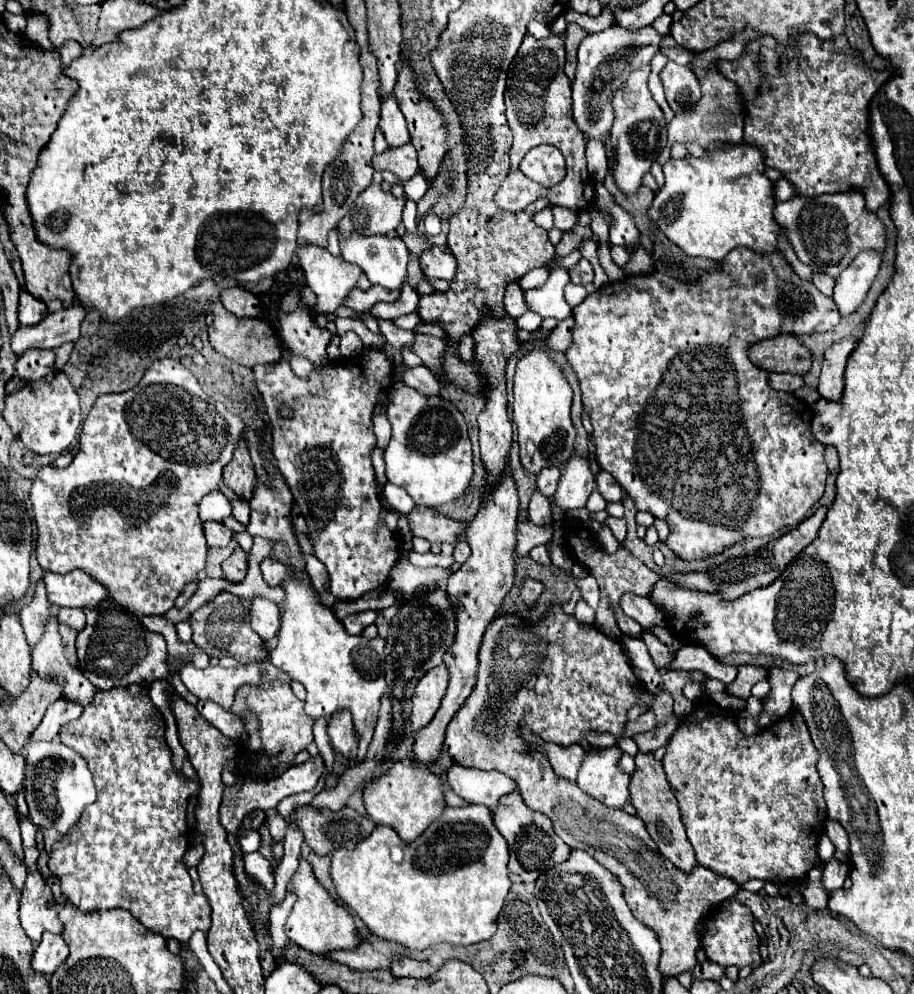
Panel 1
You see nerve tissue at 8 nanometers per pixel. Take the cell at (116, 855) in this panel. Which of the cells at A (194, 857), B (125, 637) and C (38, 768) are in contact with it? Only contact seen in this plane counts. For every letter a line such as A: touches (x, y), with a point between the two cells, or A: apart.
A: touches (183, 857)
B: touches (112, 687)
C: touches (91, 776)

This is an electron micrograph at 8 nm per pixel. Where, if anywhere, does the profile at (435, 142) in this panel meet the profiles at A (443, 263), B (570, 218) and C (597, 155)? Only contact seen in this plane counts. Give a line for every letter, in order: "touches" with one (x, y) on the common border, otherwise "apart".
A: apart
B: apart
C: apart

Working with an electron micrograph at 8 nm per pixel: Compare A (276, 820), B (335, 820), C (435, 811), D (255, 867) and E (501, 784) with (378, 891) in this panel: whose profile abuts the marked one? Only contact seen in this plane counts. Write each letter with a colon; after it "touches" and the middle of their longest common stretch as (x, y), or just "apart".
A: apart
B: touches (357, 845)
C: touches (418, 836)
D: apart
E: touches (481, 804)

